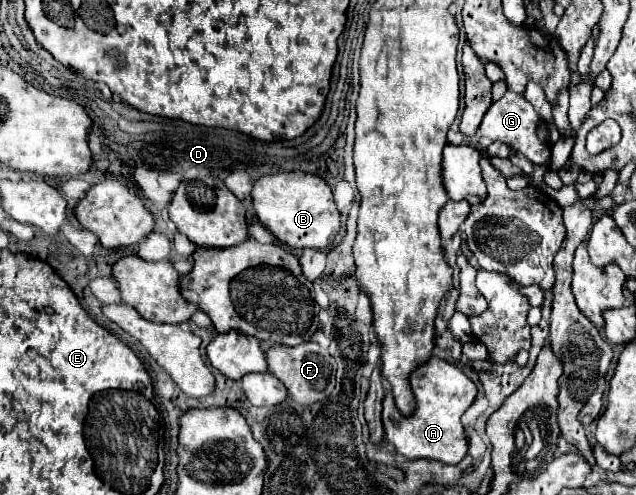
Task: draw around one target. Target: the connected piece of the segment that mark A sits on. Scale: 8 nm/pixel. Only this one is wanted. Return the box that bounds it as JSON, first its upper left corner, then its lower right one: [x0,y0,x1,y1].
[383,357,477,465]

